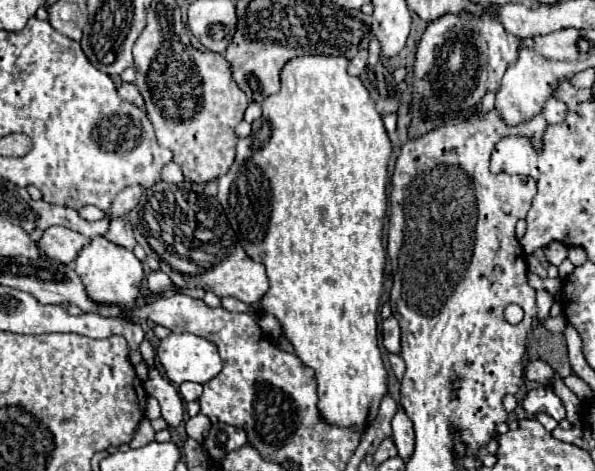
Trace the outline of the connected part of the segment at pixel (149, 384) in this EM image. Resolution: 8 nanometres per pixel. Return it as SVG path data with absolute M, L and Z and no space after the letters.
M148 367L148 377L144 381L144 387L148 395L156 397L160 407L162 407L162 417L170 427L178 427L184 419L184 403L182 397L168 379L160 375L156 367Z

